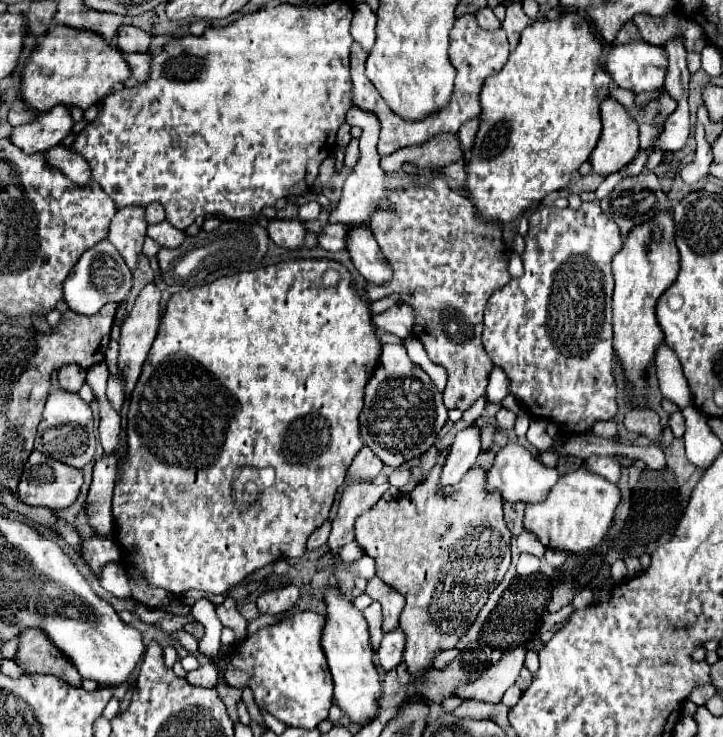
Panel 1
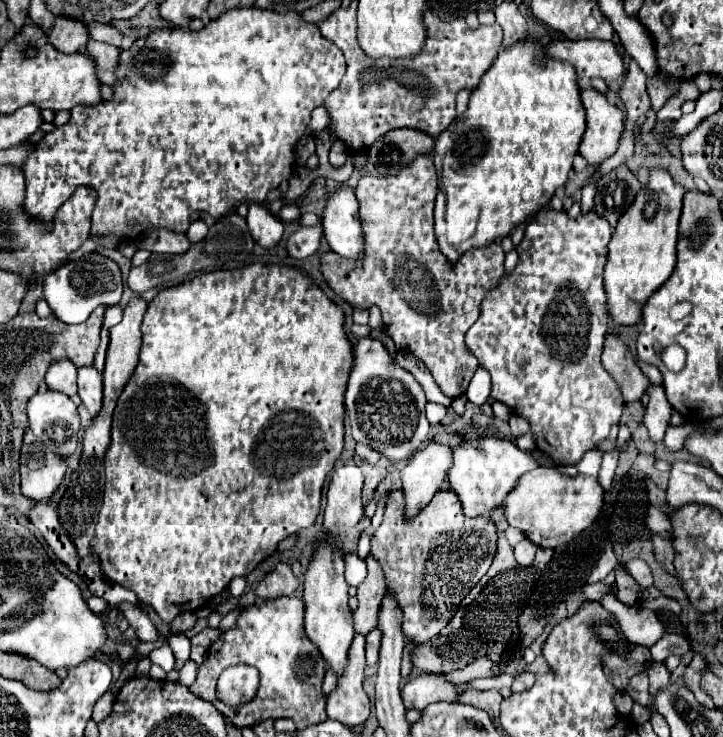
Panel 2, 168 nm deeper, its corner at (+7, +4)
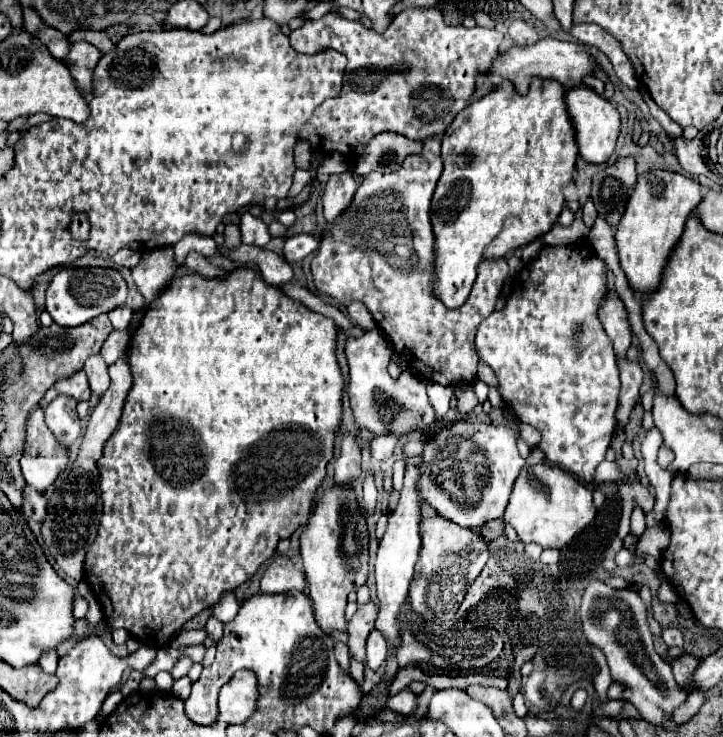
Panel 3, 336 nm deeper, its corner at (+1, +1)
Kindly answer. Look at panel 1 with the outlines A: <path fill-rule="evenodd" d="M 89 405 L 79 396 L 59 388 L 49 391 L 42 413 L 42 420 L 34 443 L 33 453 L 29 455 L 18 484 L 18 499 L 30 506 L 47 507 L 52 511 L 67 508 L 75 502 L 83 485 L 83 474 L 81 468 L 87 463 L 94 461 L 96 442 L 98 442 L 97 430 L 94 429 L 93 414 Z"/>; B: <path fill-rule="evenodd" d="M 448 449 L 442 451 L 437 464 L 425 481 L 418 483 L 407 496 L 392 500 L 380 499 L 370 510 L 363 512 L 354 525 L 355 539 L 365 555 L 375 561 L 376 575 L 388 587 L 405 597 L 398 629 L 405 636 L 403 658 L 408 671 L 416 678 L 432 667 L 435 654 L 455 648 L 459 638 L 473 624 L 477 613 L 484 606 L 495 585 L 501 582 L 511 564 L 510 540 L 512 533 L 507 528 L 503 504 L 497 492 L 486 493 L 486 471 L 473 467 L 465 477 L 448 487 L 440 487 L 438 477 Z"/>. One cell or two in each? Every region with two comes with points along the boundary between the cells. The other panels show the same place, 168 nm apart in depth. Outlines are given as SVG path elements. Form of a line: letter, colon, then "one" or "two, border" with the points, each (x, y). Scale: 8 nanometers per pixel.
A: two, border (34, 450), (36, 449), (80, 469)
B: one

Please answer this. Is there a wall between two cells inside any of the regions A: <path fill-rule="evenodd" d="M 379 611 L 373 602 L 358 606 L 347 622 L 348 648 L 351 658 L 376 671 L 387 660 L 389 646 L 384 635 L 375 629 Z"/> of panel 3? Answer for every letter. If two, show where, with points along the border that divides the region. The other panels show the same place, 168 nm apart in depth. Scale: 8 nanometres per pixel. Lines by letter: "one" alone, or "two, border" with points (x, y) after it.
A: two, border (374, 627), (367, 636), (364, 645), (365, 663)

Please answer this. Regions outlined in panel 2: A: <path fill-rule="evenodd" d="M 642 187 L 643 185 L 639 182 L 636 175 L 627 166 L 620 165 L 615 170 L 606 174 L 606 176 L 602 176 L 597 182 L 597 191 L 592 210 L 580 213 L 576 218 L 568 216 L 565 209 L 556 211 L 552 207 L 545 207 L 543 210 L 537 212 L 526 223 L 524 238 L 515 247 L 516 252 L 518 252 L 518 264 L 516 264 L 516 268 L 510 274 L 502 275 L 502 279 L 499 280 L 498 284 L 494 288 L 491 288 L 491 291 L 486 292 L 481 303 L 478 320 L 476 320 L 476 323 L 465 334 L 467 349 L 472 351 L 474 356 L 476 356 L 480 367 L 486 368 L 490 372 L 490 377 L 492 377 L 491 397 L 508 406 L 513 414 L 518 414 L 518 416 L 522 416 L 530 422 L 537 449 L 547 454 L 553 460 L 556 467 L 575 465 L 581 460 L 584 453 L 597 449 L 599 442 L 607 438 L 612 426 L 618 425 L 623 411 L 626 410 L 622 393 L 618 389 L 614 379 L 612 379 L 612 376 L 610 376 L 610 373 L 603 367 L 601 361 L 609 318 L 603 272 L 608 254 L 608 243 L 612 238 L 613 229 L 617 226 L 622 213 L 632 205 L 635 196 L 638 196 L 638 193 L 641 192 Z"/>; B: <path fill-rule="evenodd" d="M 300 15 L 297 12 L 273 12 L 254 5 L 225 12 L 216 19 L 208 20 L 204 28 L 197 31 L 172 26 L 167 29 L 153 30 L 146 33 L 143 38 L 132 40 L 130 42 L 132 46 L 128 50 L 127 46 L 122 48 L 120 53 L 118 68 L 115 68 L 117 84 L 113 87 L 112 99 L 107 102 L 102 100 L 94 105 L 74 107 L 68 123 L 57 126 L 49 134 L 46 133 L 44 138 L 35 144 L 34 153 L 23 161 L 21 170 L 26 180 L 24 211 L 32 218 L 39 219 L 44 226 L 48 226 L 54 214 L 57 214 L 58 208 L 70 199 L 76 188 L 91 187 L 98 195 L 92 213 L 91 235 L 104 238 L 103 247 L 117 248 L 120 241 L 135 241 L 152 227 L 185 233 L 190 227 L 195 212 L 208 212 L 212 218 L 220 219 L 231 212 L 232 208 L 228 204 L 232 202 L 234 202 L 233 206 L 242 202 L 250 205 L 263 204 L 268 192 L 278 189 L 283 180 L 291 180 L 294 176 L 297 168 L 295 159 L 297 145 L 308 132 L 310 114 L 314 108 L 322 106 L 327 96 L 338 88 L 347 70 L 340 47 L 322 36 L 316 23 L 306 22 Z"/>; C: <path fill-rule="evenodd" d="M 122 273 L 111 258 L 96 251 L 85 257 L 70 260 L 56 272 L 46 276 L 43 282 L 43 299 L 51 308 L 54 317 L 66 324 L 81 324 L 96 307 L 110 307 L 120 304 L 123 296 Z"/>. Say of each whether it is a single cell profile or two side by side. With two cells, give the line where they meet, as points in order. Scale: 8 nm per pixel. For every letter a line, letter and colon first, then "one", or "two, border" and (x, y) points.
A: two, border (593, 210), (606, 219), (613, 228)
B: one
C: one

